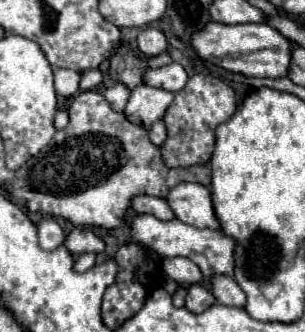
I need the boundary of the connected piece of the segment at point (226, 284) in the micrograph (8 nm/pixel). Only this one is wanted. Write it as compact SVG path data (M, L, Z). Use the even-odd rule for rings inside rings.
M216 274L210 278L212 284L212 294L216 296L218 304L226 304L226 306L244 306L246 296L242 292L242 288L234 282L232 276L226 274Z

